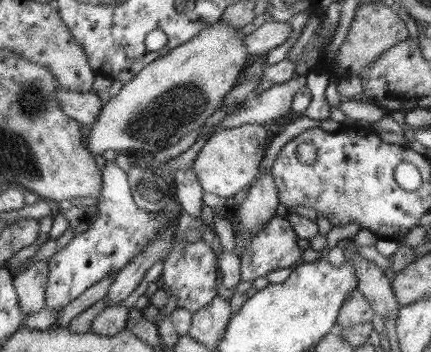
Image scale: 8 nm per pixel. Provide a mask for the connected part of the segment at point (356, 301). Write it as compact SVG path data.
M357 289L355 293L351 293L351 297L347 297L347 301L343 301L343 307L338 313L336 325L331 332L340 336L343 329L349 329L353 325L371 324L373 316L373 309Z

